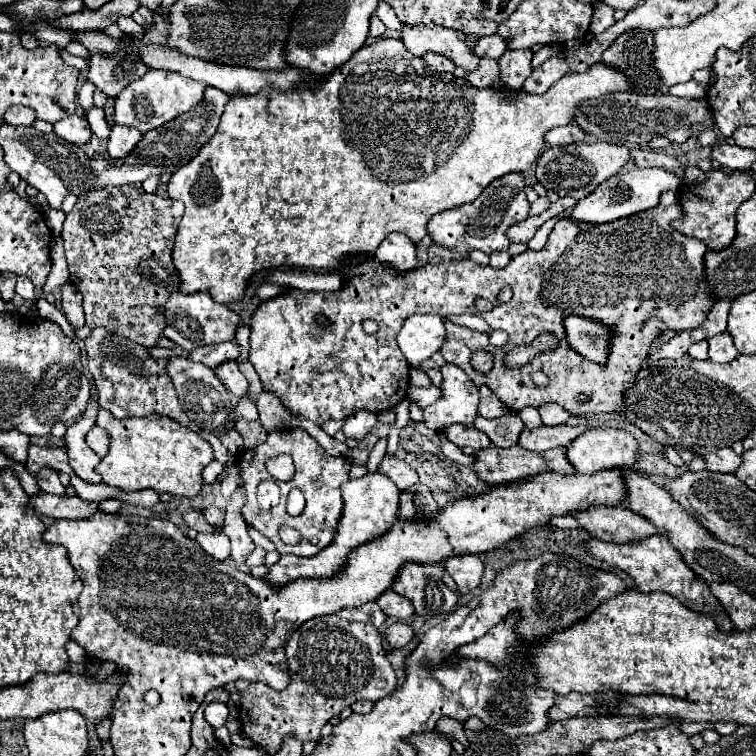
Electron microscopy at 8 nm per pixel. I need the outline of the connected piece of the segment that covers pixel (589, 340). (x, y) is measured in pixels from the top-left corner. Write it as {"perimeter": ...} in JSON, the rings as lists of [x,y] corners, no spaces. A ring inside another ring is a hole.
{"perimeter":[[[566,316],[564,318],[564,330],[568,346],[584,356],[590,362],[606,364],[606,358],[610,354],[610,334],[606,324],[584,318],[584,316]]]}

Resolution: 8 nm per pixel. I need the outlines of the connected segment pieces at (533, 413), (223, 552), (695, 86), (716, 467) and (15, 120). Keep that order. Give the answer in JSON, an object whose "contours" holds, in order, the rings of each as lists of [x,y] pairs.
{"contours":[[[[528,406],[528,408],[524,408],[524,410],[520,410],[518,412],[518,416],[522,418],[522,422],[524,422],[524,426],[526,428],[538,428],[538,426],[542,426],[542,420],[540,420],[540,414],[538,414],[538,410],[536,408],[532,408],[532,406]]],[[[220,532],[220,534],[198,534],[198,544],[216,560],[226,560],[230,556],[230,540]]],[[[690,80],[686,84],[676,84],[676,86],[670,86],[668,92],[672,96],[684,96],[684,98],[704,98],[706,92],[708,92],[708,86],[706,84],[700,84],[696,80]]],[[[732,448],[716,450],[714,454],[704,456],[704,460],[712,472],[736,472],[736,468],[742,464],[742,458],[736,456]]],[[[10,106],[4,114],[4,122],[12,126],[30,126],[36,120],[36,114],[24,106]]]]}

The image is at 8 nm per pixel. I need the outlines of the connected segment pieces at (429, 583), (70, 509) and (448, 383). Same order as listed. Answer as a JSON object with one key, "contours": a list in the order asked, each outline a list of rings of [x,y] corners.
{"contours":[[[[412,562],[400,570],[392,590],[408,598],[414,612],[422,618],[450,614],[458,602],[458,594],[442,582],[442,566],[414,566]]],[[[44,492],[30,496],[30,506],[38,514],[42,514],[42,516],[46,514],[56,520],[88,520],[100,510],[98,502],[86,502],[78,496],[66,496],[66,494],[52,496],[52,494],[44,494]]],[[[444,364],[442,376],[440,400],[423,409],[426,426],[434,431],[443,431],[452,424],[472,424],[478,416],[478,388],[458,366]]]]}

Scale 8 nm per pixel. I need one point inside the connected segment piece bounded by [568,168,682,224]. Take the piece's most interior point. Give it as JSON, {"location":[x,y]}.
{"location":[627,193]}

